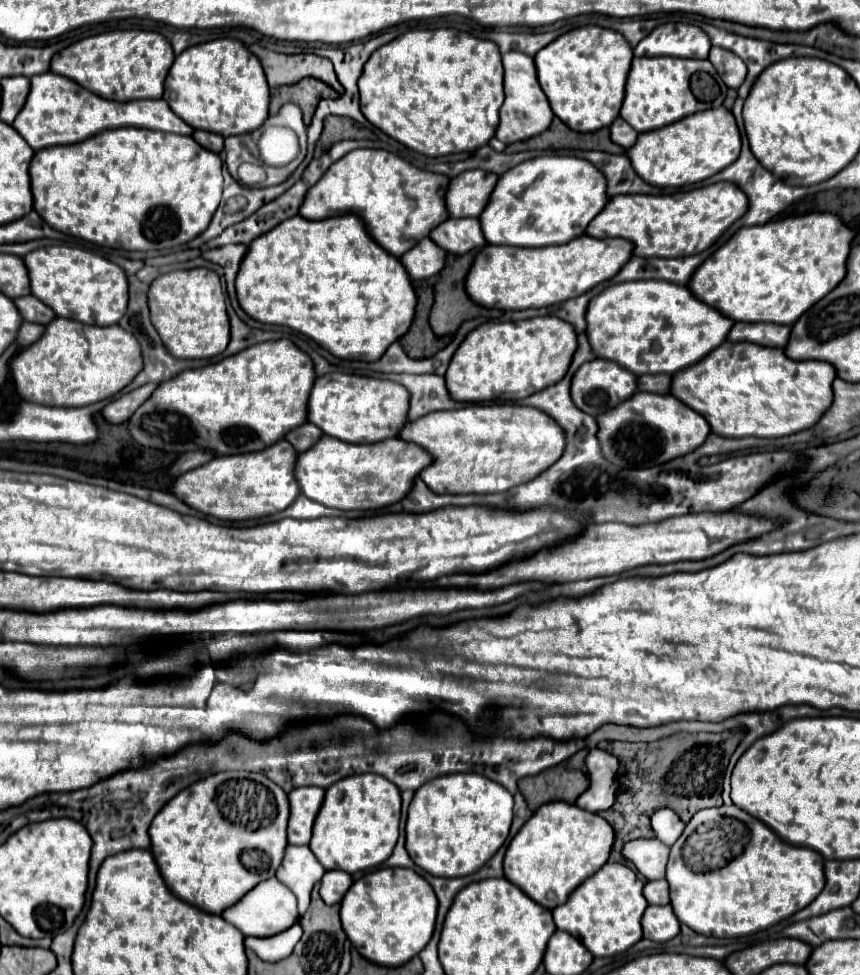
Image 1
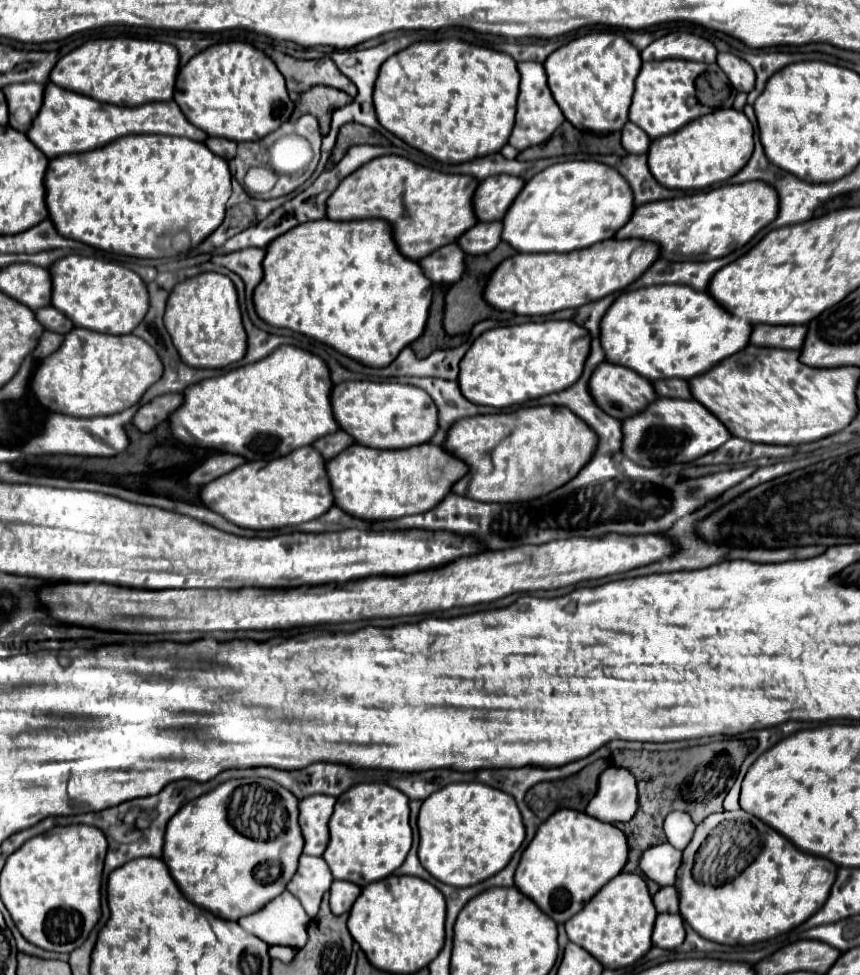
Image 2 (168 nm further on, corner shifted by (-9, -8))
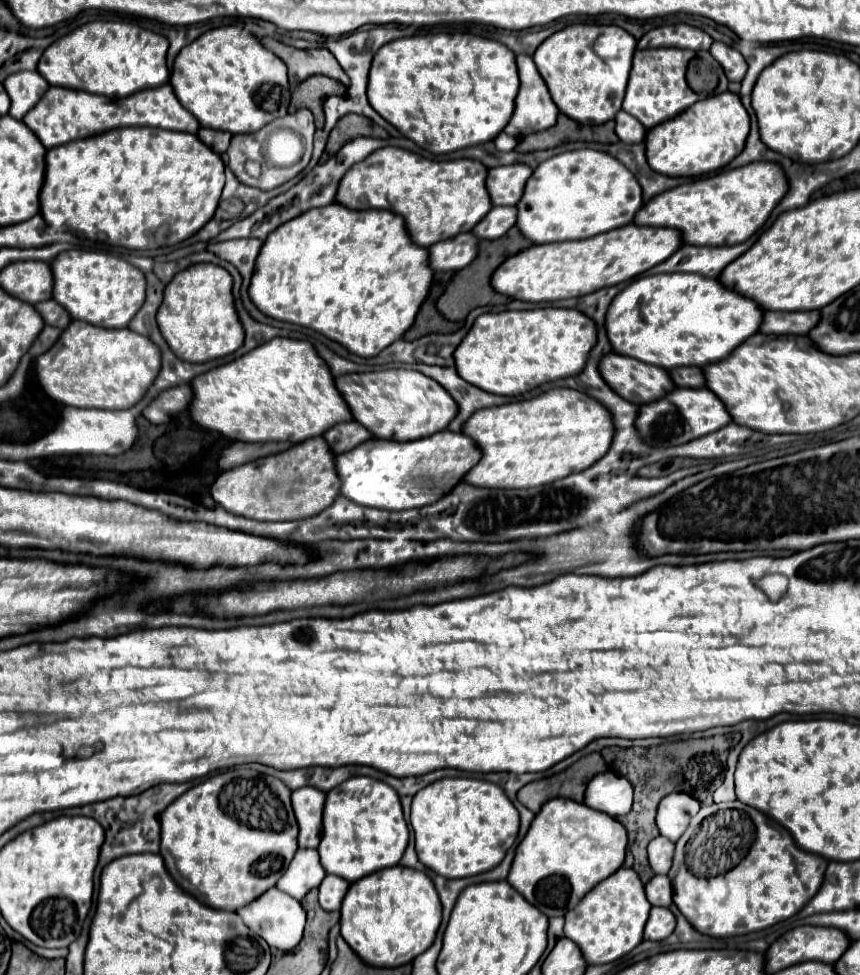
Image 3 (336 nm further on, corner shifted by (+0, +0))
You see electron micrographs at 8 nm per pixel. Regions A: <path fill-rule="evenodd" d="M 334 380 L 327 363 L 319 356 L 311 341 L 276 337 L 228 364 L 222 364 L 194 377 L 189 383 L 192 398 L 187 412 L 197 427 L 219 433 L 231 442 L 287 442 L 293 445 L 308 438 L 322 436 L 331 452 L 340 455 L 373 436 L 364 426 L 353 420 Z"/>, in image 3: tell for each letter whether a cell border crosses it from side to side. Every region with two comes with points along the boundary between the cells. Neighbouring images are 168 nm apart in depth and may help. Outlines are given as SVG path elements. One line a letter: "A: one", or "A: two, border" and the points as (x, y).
A: two, border (352, 419), (332, 425), (321, 435)

